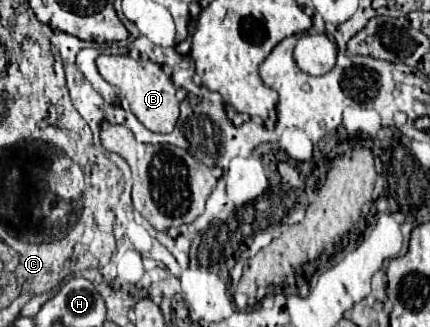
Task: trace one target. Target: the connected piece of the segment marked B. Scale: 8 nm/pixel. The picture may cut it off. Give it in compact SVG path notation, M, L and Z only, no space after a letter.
M98 56L96 66L100 76L118 88L118 92L128 100L134 116L150 132L172 132L178 122L178 98L172 80L162 72L160 64L152 60L134 60L130 56Z

